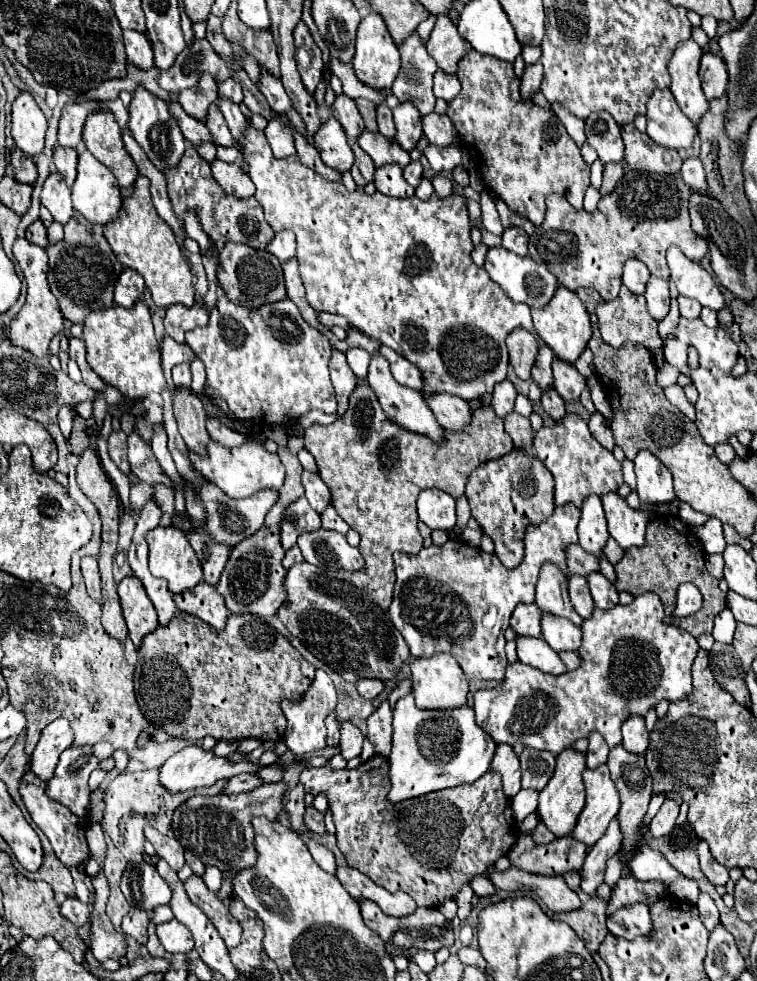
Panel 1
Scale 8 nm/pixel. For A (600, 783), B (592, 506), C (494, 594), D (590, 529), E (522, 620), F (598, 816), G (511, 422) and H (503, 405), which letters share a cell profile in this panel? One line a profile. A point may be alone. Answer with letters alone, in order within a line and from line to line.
A F
B D
C
E
G
H

